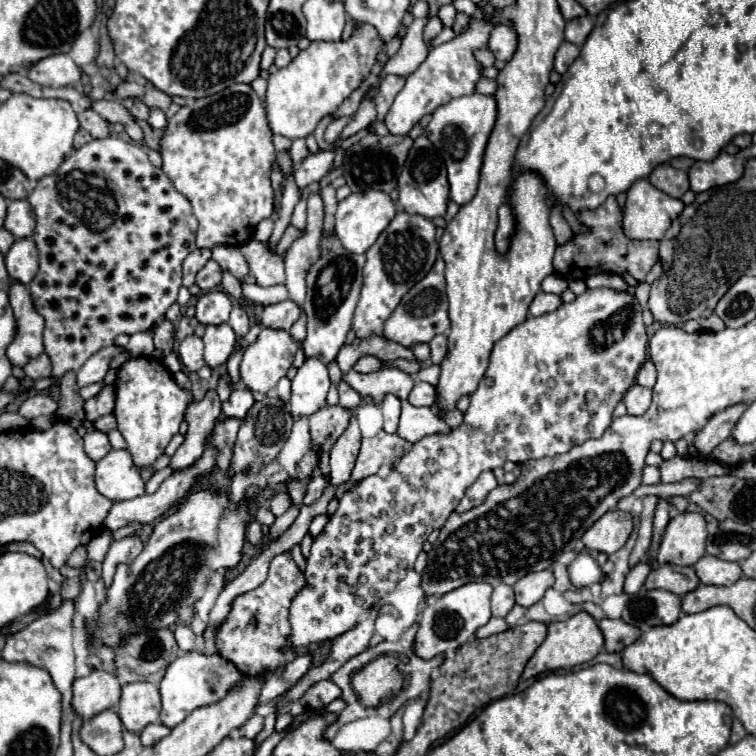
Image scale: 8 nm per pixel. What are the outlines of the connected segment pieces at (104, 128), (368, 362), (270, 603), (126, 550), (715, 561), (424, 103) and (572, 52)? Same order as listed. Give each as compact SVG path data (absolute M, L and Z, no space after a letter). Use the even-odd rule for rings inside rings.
M92 108L80 112L78 120L80 120L80 126L92 134L92 138L106 138L110 134L110 124L104 118L100 118Z
M362 358L362 360L358 360L356 362L356 366L354 366L356 370L360 370L360 372L372 372L372 370L378 370L378 368L384 368L384 364L380 362L380 360L376 360L376 358Z
M284 552L282 556L276 556L270 562L270 572L266 582L252 592L240 594L232 602L228 620L224 620L224 624L220 624L220 632L216 632L218 654L230 660L232 664L236 664L236 668L244 676L252 676L262 670L276 670L278 666L294 660L300 654L297 650L280 652L280 648L284 646L286 636L290 634L290 624L288 624L290 600L302 586L304 586L304 574L300 572L292 554Z
M128 536L122 540L112 542L108 554L106 554L106 562L102 562L104 570L102 570L102 580L104 586L108 588L108 584L112 584L112 576L116 572L118 564L132 564L132 560L136 560L136 556L142 552L142 542L138 536Z
M702 556L696 564L696 574L702 584L714 586L732 586L738 578L742 578L742 568L738 562L726 562L716 556Z
M470 20L468 30L464 30L462 34L458 34L454 40L436 46L428 52L428 58L418 66L418 70L414 70L408 78L404 88L398 92L390 112L386 114L384 122L390 130L390 134L408 134L410 128L420 122L422 116L432 114L438 106L450 102L452 98L464 96L464 94L472 94L476 82L480 80L480 64L474 58L474 50L482 48L488 44L488 36L490 36L492 26L486 22L476 22Z
M562 42L562 46L558 48L556 52L556 64L554 64L554 70L558 74L564 74L568 70L568 66L576 60L576 56L580 54L580 48L572 42Z

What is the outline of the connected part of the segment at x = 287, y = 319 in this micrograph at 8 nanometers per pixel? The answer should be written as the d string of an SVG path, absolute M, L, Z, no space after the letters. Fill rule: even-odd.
M284 300L284 302L278 302L278 304L264 306L260 322L264 326L270 326L270 328L290 330L292 324L300 318L300 314L302 314L302 308L294 300Z

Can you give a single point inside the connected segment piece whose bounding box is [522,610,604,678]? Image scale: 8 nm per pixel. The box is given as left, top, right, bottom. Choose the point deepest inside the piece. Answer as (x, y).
(569, 643)

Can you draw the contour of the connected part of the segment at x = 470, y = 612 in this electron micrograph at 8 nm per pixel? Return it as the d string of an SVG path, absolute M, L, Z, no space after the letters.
M470 582L470 584L464 584L456 590L440 596L438 600L432 600L422 612L422 622L420 622L420 630L416 634L416 646L414 646L416 654L422 658L432 658L436 654L446 652L448 648L458 648L468 638L472 638L476 634L476 630L480 626L488 624L488 620L492 618L490 594L492 594L490 584Z

